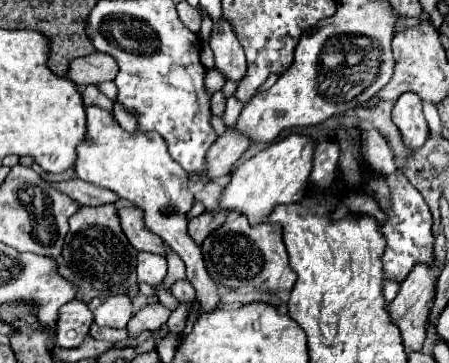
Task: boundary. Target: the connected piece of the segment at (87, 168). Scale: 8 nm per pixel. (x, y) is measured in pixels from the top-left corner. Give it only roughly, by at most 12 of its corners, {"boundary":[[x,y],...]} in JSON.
{"boundary":[[87,106],[77,176],[145,212],[187,266],[203,312],[219,304],[187,232],[189,174],[159,134]]}

